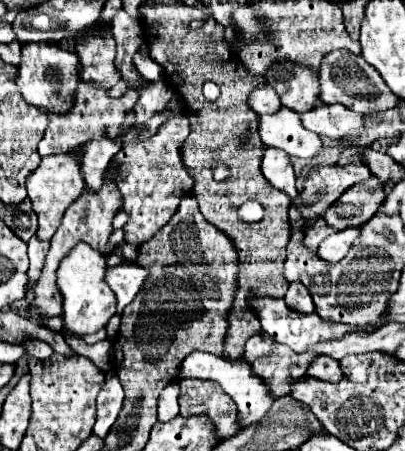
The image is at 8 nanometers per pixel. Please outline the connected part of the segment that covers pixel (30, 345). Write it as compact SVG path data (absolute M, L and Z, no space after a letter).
M25 337L23 339L23 345L27 349L27 353L35 359L47 359L51 355L51 345L47 345L45 341L39 341L39 339L33 339L33 337Z

